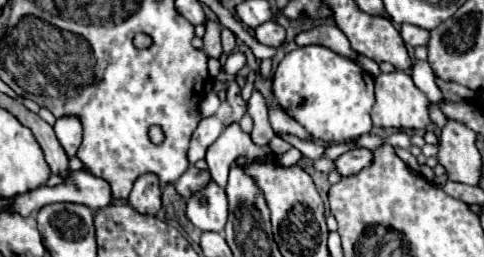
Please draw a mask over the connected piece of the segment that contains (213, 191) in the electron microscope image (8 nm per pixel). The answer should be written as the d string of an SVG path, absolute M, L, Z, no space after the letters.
M215 182L187 200L187 216L199 230L209 232L223 232L227 220L227 196L225 190L219 188Z

